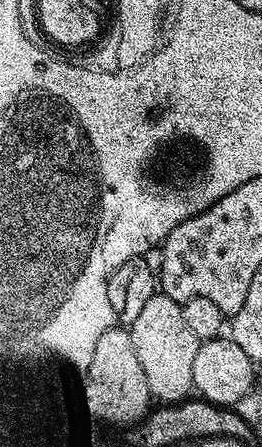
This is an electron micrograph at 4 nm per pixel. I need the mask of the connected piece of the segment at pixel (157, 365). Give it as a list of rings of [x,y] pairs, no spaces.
[[[155,294],[148,298],[144,310],[136,317],[128,331],[132,346],[136,346],[136,358],[144,366],[144,378],[148,378],[151,397],[158,402],[181,402],[191,395],[192,362],[196,362],[199,341],[196,334],[184,323],[181,303],[167,296]]]

